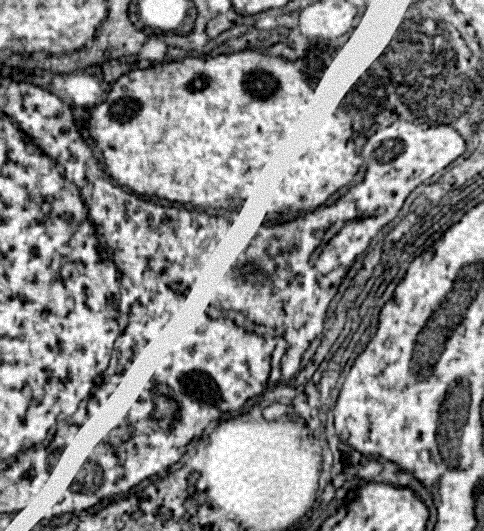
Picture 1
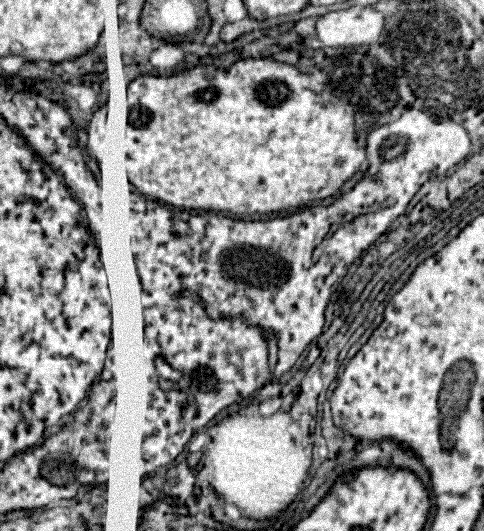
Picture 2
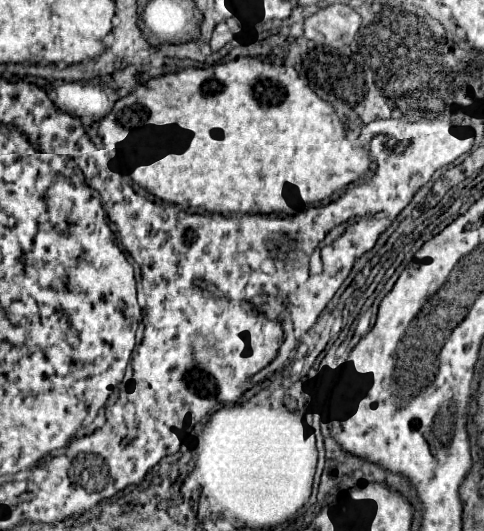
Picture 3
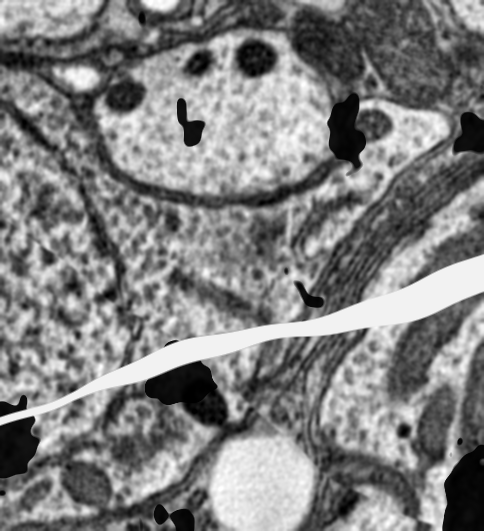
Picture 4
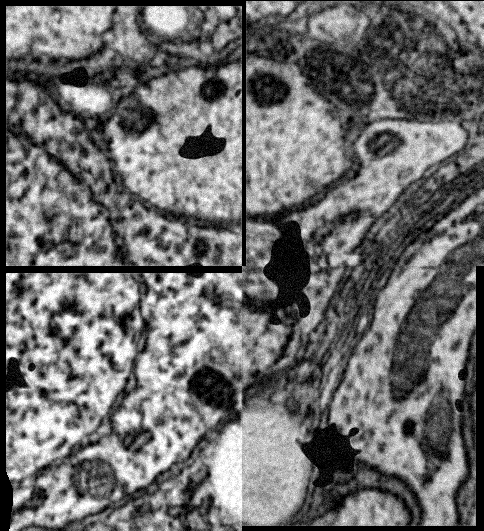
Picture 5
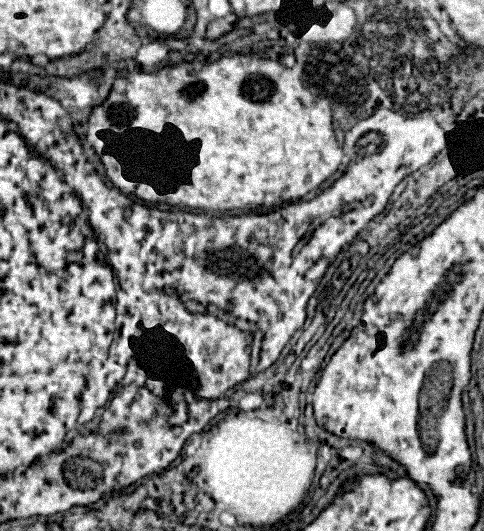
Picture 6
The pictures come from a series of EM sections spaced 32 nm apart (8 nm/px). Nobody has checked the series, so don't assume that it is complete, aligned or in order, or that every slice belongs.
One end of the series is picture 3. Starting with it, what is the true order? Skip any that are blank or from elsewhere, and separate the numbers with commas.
3, 5, 4, 1, 6, 2

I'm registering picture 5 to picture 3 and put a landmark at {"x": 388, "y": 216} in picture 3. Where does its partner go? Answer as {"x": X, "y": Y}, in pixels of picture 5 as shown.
{"x": 374, "y": 214}

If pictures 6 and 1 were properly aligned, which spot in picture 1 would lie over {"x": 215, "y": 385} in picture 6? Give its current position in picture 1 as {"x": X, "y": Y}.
{"x": 235, "y": 396}

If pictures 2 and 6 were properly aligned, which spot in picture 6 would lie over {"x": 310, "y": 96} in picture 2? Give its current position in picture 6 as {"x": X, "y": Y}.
{"x": 290, "y": 92}

